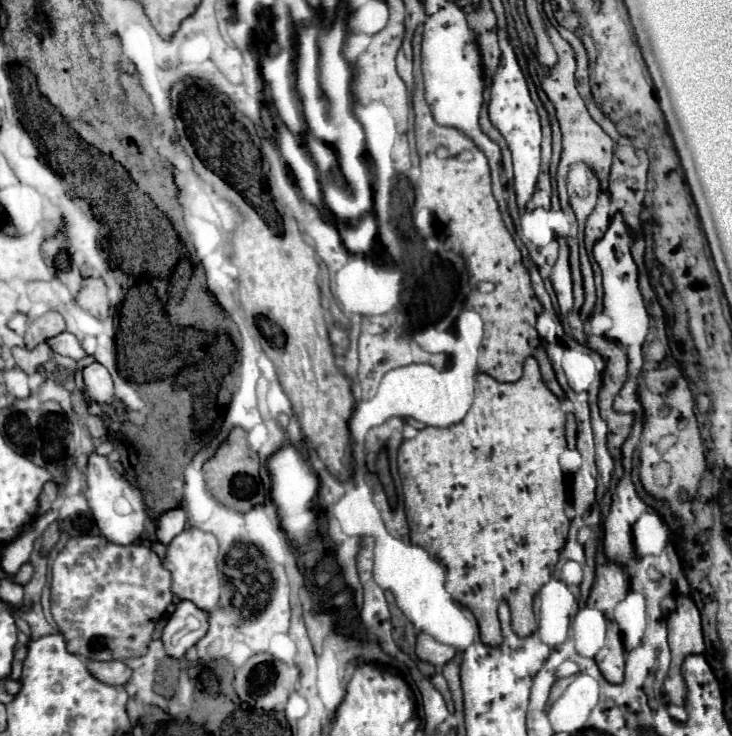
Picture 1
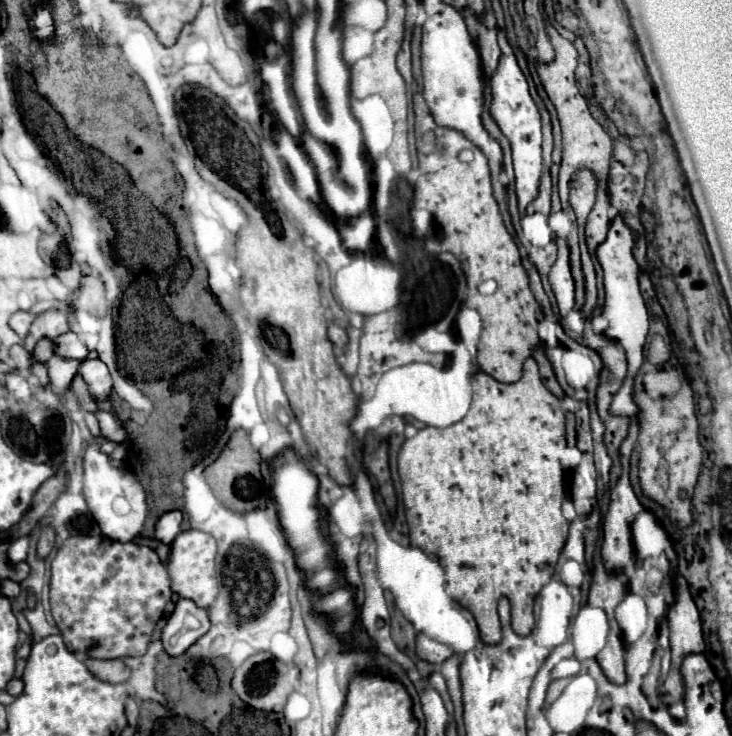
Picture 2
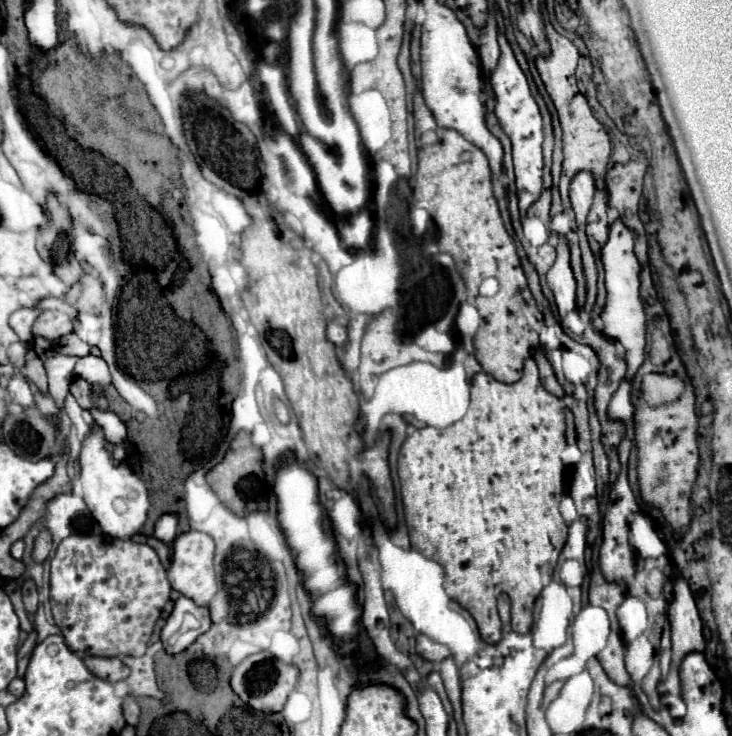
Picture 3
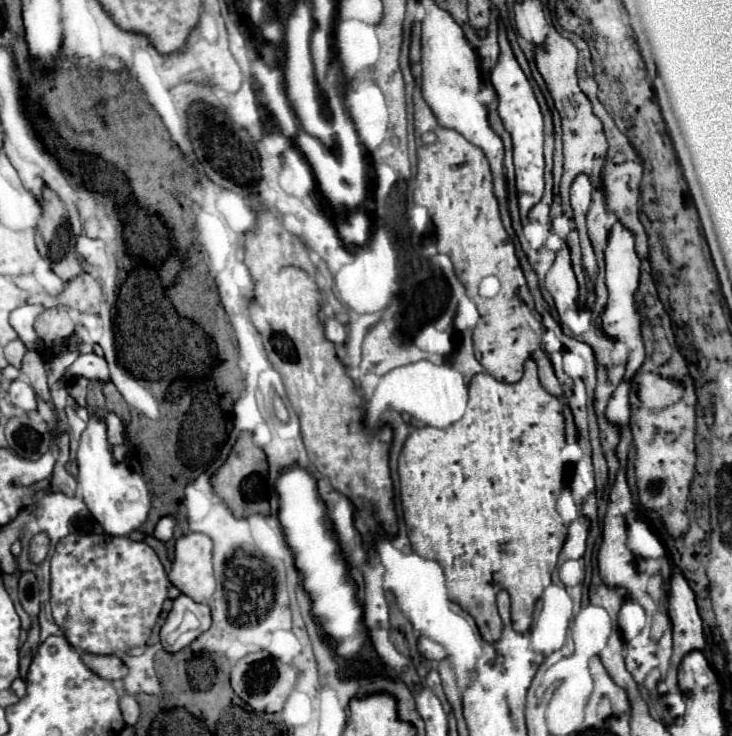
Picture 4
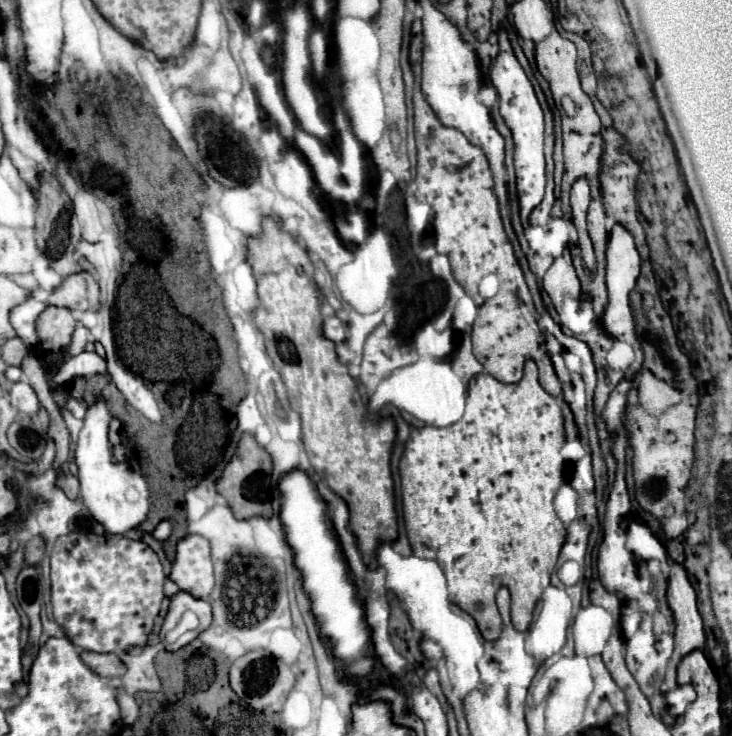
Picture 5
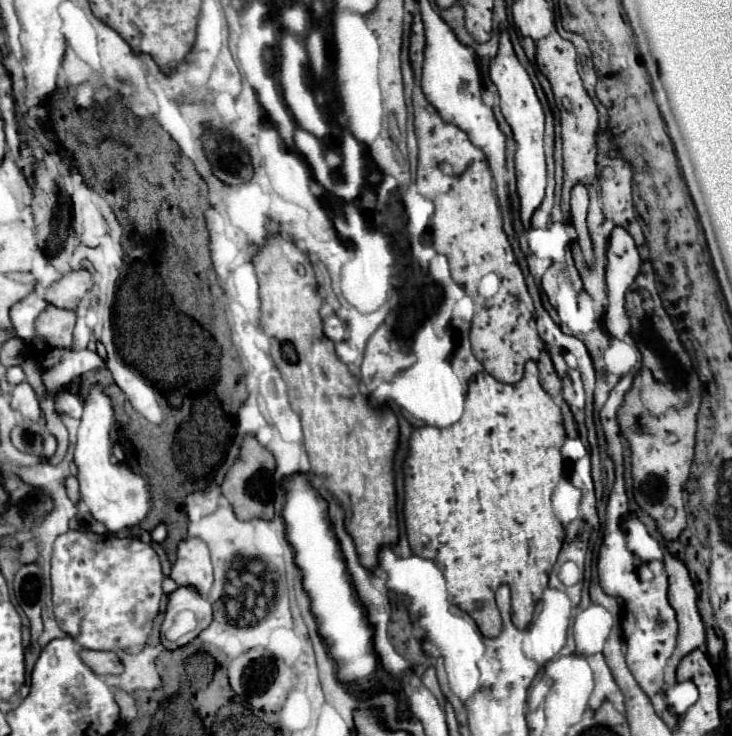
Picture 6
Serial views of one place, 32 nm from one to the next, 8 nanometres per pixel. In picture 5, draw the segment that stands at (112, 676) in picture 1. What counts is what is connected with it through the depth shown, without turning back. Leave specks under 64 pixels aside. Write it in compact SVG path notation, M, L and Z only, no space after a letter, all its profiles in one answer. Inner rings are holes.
M82 652L80 658L84 660L84 664L88 664L88 668L92 668L92 672L96 672L98 676L104 676L104 678L118 678L118 676L124 676L124 672L126 672L126 666L120 662L120 658L116 654Z

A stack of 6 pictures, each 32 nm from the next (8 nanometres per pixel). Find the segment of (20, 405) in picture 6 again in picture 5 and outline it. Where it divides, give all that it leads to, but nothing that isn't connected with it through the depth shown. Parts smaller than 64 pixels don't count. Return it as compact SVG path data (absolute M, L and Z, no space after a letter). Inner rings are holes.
M24 380L20 382L14 382L12 388L10 388L10 402L16 410L28 414L28 416L34 416L38 412L38 398L32 390L32 386Z

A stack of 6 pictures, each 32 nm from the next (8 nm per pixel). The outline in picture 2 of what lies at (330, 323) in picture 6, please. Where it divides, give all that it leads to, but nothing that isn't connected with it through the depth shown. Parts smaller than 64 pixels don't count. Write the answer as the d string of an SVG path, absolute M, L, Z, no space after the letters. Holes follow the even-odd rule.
M332 324L330 330L328 330L328 334L330 334L330 340L332 340L334 346L338 346L338 348L346 348L346 344L348 344L348 336L346 336L346 330L344 330L344 328Z

